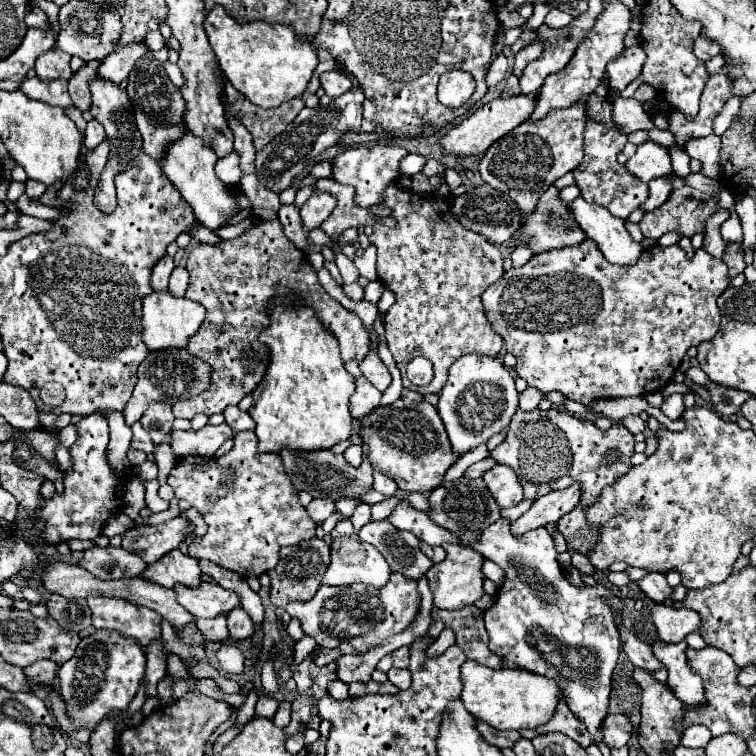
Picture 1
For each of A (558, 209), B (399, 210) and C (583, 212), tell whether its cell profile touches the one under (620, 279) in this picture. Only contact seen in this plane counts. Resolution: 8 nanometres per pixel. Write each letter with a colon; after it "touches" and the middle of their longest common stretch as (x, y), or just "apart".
A: touches (560, 248)
B: touches (485, 313)
C: touches (608, 260)

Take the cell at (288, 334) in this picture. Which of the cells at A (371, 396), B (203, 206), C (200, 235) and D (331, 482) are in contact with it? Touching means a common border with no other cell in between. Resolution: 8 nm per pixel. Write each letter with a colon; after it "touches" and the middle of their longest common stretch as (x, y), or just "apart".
A: touches (350, 402)
B: apart
C: apart
D: touches (302, 450)

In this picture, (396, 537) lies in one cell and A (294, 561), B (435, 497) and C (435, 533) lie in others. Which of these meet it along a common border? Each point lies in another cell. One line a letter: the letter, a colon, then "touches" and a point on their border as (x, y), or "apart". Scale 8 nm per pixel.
A: apart
B: apart
C: touches (404, 529)

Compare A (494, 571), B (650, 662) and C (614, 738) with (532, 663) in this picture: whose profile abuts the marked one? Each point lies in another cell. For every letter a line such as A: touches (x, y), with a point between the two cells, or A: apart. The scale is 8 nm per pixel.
A: touches (500, 567)
B: touches (617, 627)
C: touches (600, 727)

